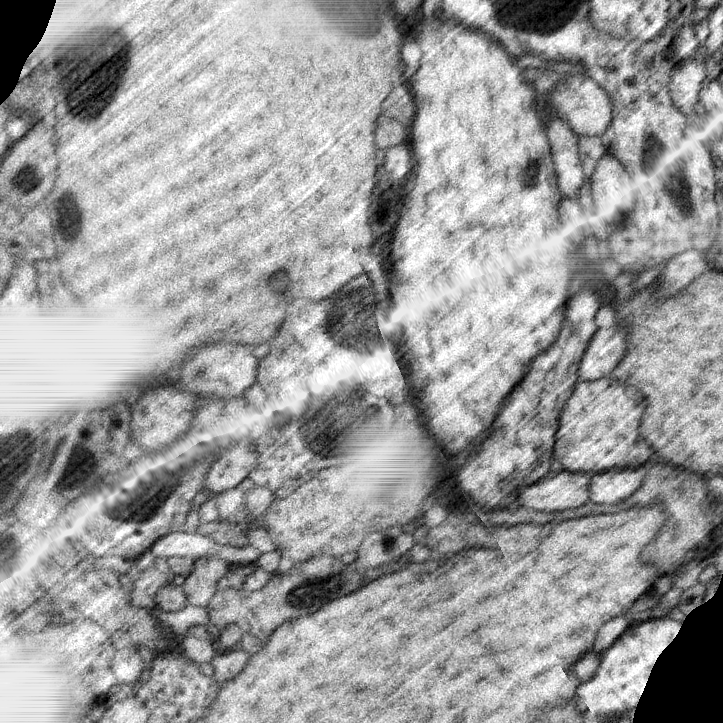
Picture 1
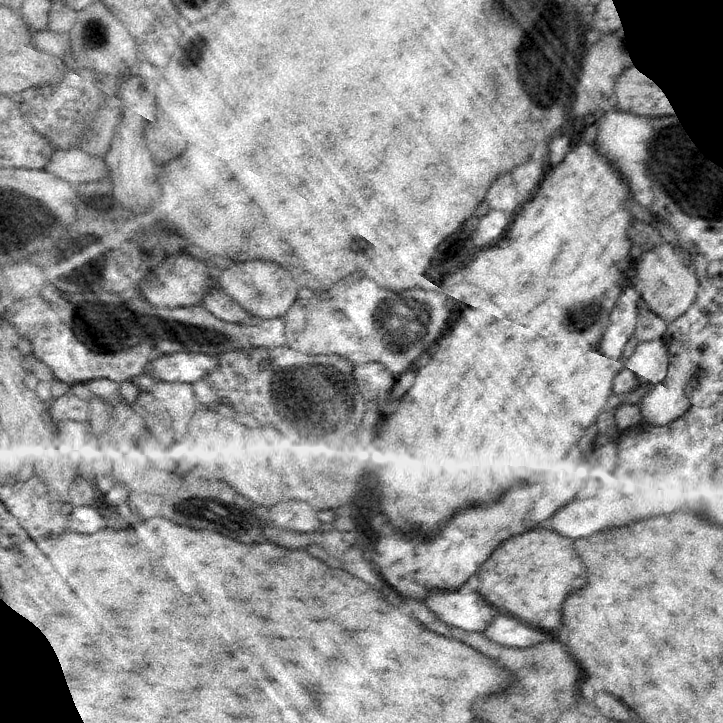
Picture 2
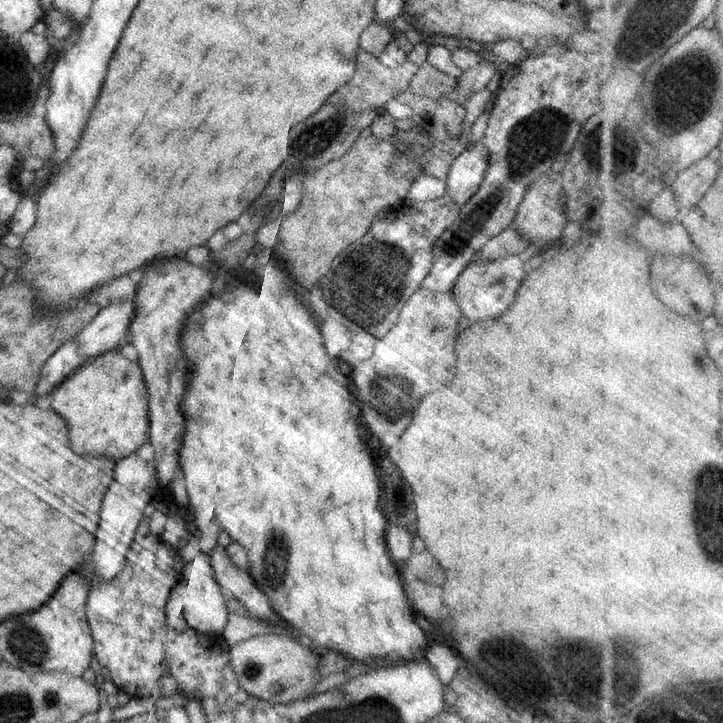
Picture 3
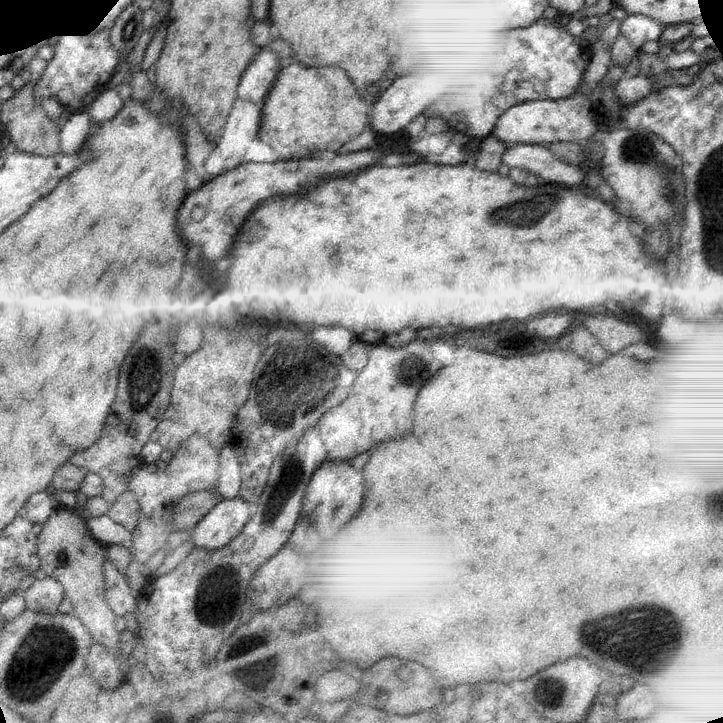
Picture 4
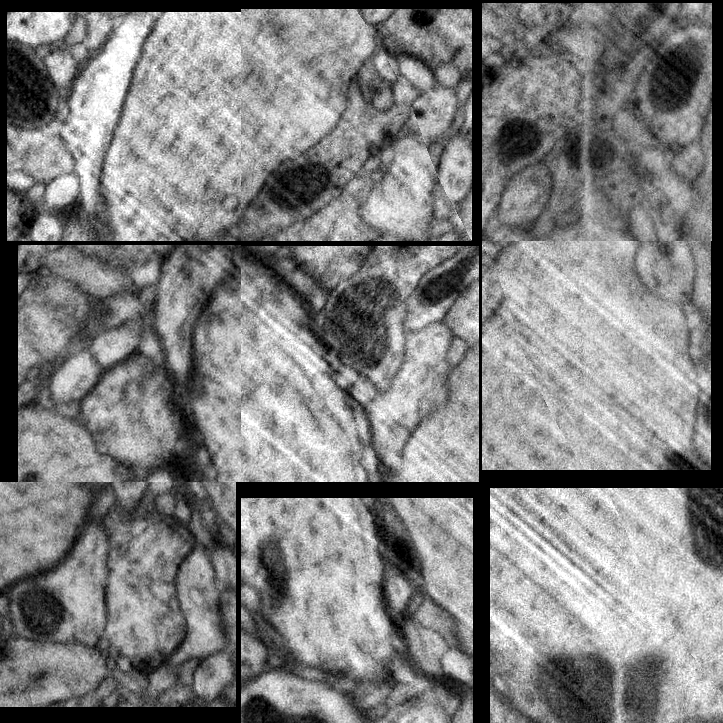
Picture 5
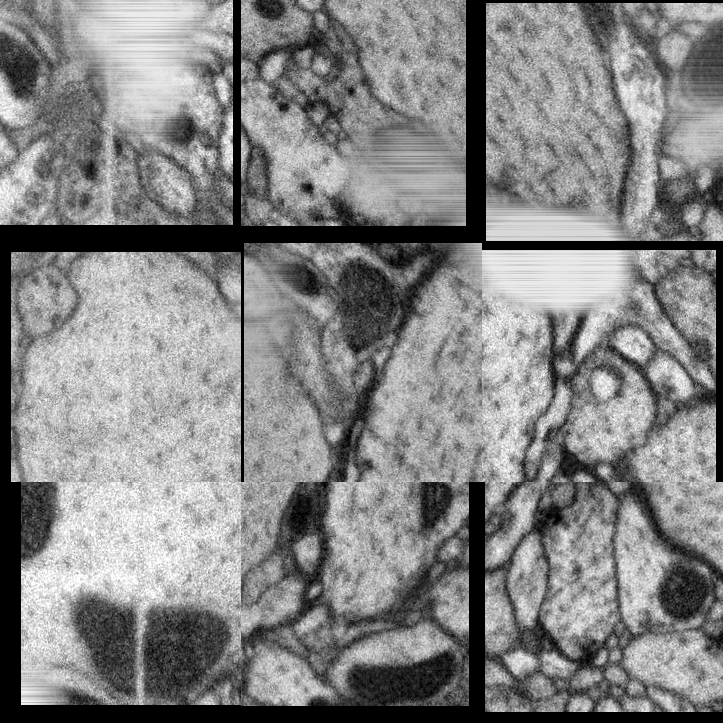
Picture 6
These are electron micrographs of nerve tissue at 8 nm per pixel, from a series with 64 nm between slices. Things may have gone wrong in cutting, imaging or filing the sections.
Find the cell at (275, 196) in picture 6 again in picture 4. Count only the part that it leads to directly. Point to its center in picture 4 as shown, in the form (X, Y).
(197, 466)

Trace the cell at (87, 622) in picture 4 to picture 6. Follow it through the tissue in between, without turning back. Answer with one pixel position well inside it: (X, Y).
(263, 19)

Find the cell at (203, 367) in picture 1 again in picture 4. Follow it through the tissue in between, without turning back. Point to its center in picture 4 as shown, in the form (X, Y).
(334, 498)

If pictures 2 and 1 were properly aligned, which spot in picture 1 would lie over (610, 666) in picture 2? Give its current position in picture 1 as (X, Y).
(719, 450)

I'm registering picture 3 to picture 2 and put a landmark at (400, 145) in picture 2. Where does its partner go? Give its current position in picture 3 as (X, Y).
(513, 502)

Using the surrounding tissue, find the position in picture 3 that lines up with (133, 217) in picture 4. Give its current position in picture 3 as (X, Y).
(141, 207)

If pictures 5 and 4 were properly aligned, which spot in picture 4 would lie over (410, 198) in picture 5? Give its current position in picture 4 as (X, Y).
(196, 474)

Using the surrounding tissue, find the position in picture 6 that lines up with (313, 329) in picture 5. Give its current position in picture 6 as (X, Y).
(415, 312)

